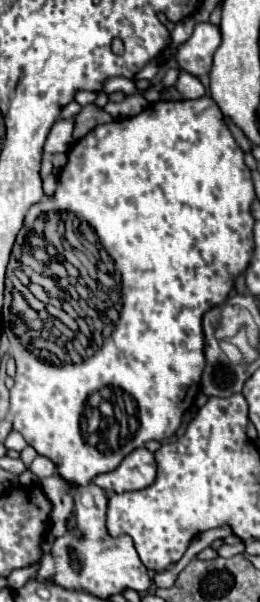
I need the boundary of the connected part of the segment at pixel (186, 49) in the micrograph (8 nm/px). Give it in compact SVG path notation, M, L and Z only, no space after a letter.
M210 22L196 24L188 42L184 42L176 52L180 68L192 76L206 76L212 68L212 56L220 46L220 40L222 36L218 26Z

